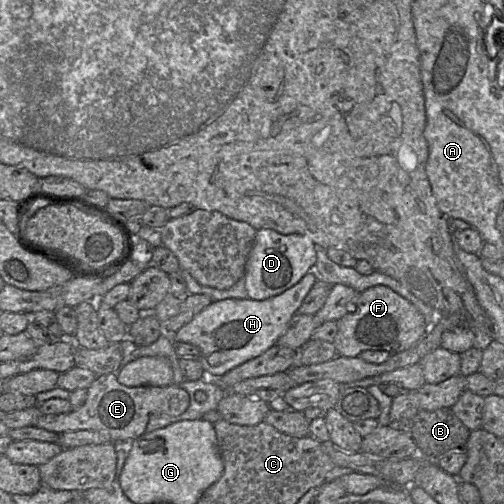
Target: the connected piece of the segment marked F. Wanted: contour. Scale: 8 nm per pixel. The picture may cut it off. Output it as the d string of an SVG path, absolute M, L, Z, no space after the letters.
M377 285L358 294L350 310L338 321L338 332L333 341L337 354L359 357L366 350L399 353L418 343L431 324L407 299L387 286Z

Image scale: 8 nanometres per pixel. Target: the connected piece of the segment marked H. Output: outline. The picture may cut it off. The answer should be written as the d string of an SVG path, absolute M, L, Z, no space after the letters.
M308 271L294 286L284 292L264 300L225 299L213 301L194 318L180 328L174 335L174 342L185 342L197 346L201 351L200 362L204 369L204 377L215 381L239 365L254 359L277 344L292 317L297 313L304 298L318 280L315 271Z

